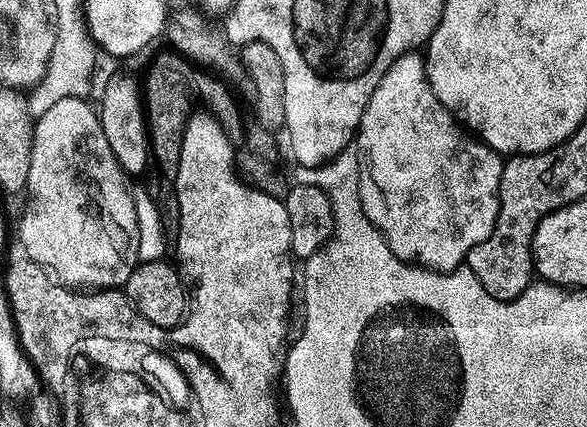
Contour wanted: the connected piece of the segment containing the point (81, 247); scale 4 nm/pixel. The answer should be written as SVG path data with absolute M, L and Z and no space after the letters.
M85 98L66 99L56 103L52 109L36 119L34 124L34 140L32 141L32 153L30 154L30 168L28 169L28 181L24 192L26 208L22 211L22 220L18 223L18 239L22 242L21 250L32 261L36 261L45 267L47 272L59 284L71 289L122 289L125 288L128 277L132 277L134 268L138 266L138 218L136 217L136 205L130 196L131 184L128 176L122 170L116 157L112 153L112 145L108 145L108 137L104 137L102 120L99 112L94 111L88 105Z

